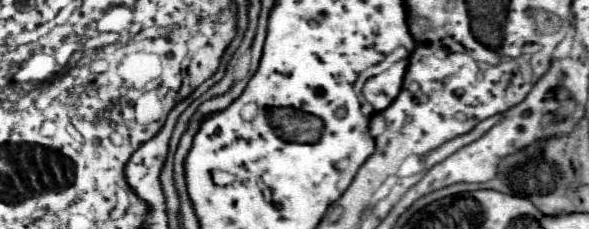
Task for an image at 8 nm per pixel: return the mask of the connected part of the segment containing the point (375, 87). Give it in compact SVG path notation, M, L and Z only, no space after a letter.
M394 68L394 70L386 70L384 74L378 74L366 80L362 88L362 96L376 108L374 112L382 112L394 102L394 98L398 96L402 88L404 72L406 68Z

